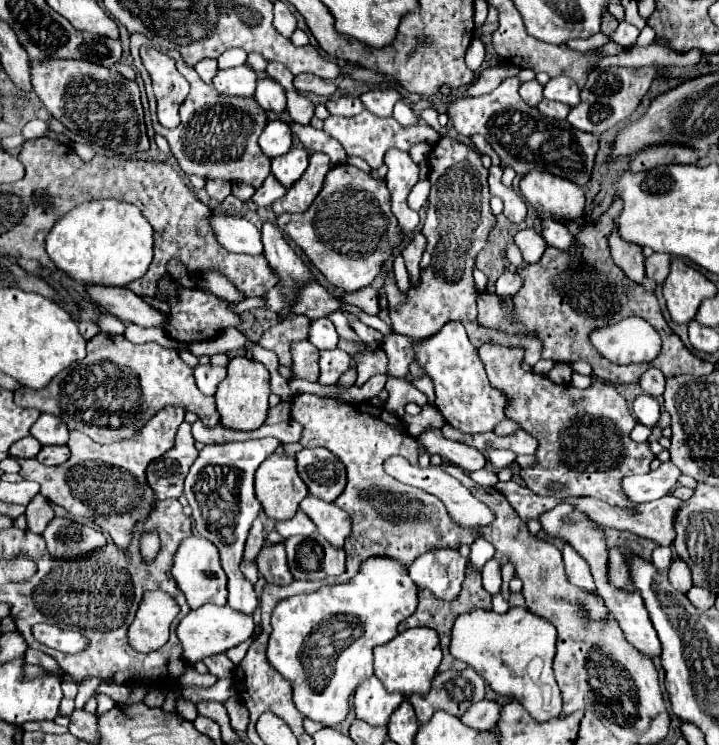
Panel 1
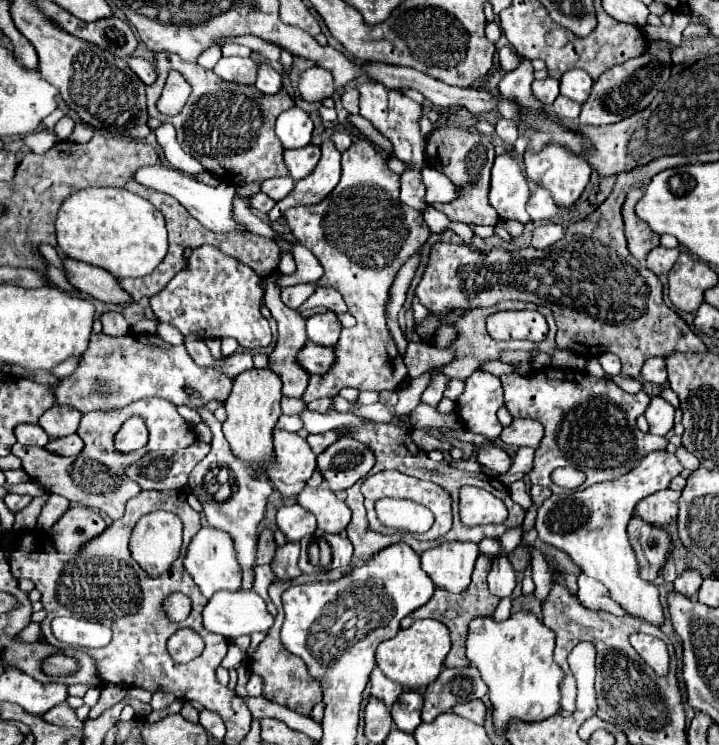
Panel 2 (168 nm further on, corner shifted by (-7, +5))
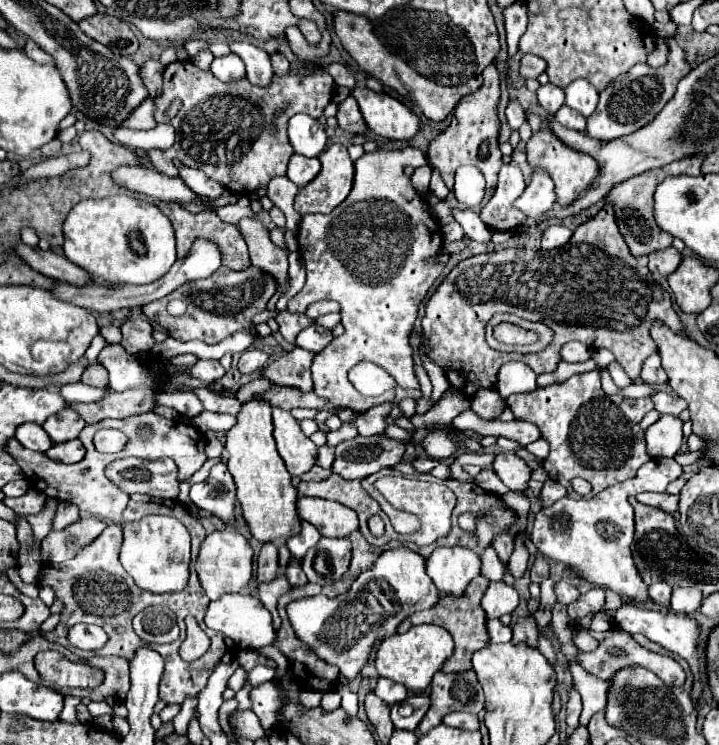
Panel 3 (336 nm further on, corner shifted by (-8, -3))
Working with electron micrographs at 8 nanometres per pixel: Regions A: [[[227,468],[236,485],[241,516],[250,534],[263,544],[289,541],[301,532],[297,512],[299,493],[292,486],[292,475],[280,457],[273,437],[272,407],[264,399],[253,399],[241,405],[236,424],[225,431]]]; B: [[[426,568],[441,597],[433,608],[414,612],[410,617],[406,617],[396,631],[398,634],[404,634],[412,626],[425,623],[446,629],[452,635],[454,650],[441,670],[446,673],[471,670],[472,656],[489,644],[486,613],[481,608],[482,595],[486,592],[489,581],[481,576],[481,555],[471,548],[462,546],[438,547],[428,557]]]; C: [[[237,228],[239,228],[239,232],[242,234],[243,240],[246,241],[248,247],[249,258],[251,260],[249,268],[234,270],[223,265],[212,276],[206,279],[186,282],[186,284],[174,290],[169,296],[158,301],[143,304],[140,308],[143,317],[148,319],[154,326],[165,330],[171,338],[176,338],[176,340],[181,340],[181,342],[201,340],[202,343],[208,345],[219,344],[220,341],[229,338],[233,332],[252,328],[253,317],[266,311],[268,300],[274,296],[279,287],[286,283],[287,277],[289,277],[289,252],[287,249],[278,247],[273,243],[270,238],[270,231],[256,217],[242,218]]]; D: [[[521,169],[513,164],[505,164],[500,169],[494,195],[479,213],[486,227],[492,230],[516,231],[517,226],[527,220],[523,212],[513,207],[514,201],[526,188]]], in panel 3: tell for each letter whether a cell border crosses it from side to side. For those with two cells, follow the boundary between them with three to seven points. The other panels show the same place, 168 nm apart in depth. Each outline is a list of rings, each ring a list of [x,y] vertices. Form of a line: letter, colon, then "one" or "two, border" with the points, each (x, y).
A: one
B: two, border (480, 575), (478, 574), (459, 596), (451, 594), (441, 595)
C: two, border (251, 265), (267, 271), (276, 281), (278, 287)
D: one

